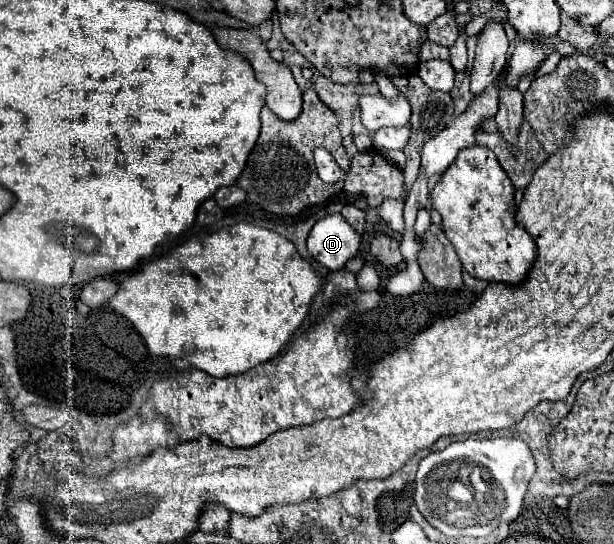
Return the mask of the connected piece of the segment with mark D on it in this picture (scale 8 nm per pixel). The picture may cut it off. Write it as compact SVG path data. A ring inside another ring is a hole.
M329 214L319 220L307 238L309 254L329 272L341 270L351 258L355 258L359 246L361 234L355 232L341 214Z

